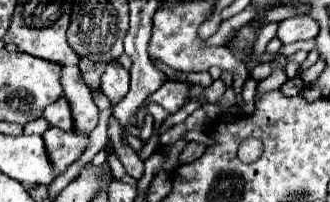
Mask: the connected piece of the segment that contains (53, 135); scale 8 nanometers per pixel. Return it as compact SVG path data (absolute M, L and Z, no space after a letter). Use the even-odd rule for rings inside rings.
M49 127L43 135L43 141L47 145L47 155L51 157L51 165L55 165L55 177L59 177L73 161L81 157L85 151L89 137L83 133L63 133L57 127Z

